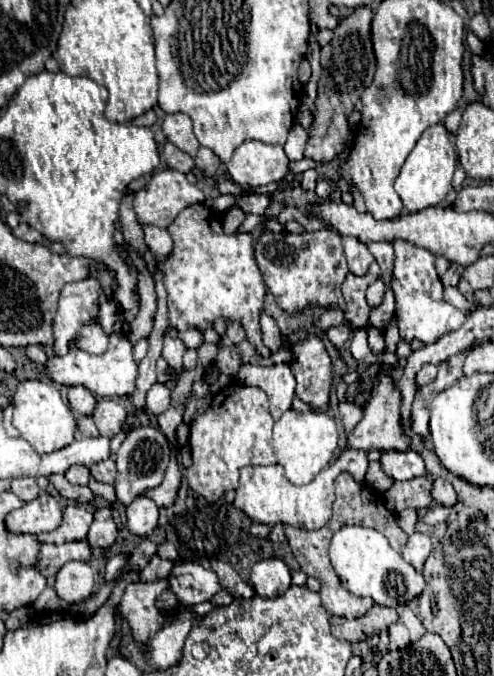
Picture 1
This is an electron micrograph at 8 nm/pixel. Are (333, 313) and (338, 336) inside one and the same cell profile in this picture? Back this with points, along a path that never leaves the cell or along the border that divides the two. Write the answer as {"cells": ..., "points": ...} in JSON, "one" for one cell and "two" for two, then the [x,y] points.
{"cells":"two","points":[[325,331],[328,328],[340,328],[340,326],[344,326],[344,324],[346,324],[347,321]]}

